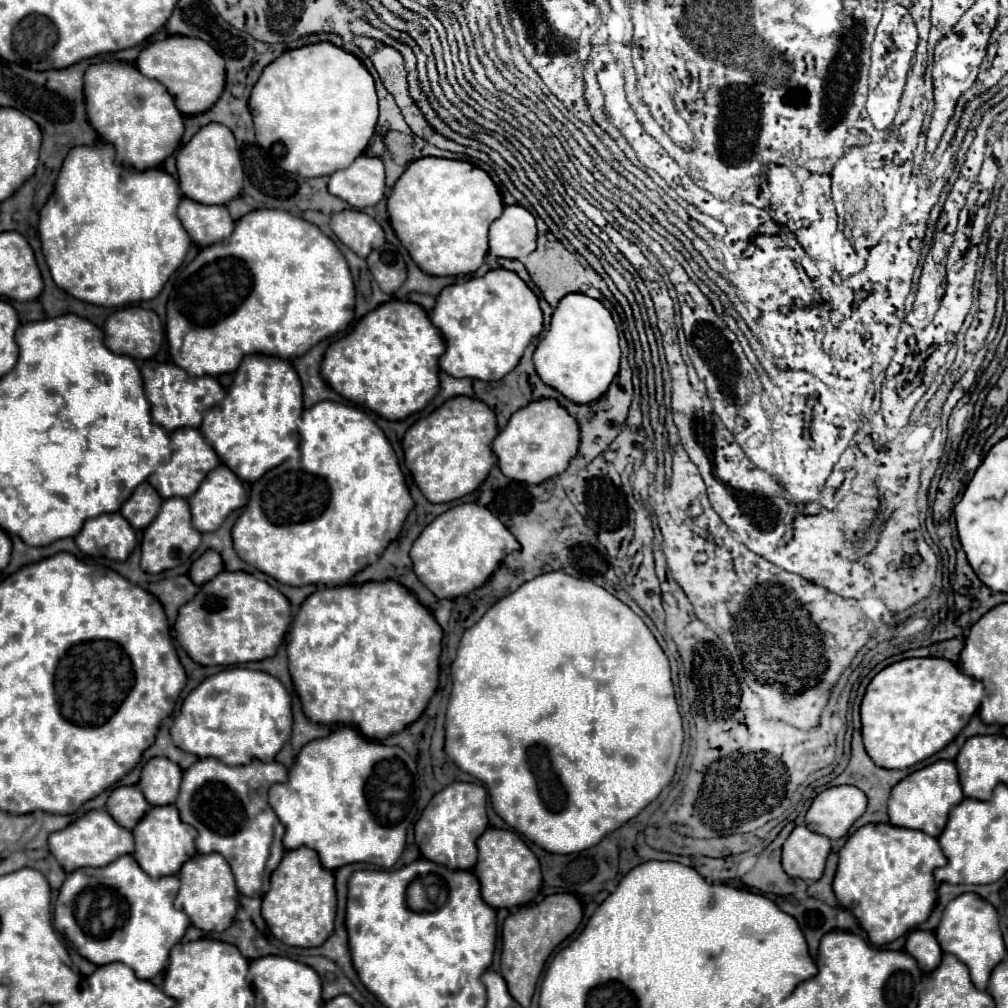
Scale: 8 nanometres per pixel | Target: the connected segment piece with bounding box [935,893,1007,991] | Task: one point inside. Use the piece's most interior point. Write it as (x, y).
(969, 929)

